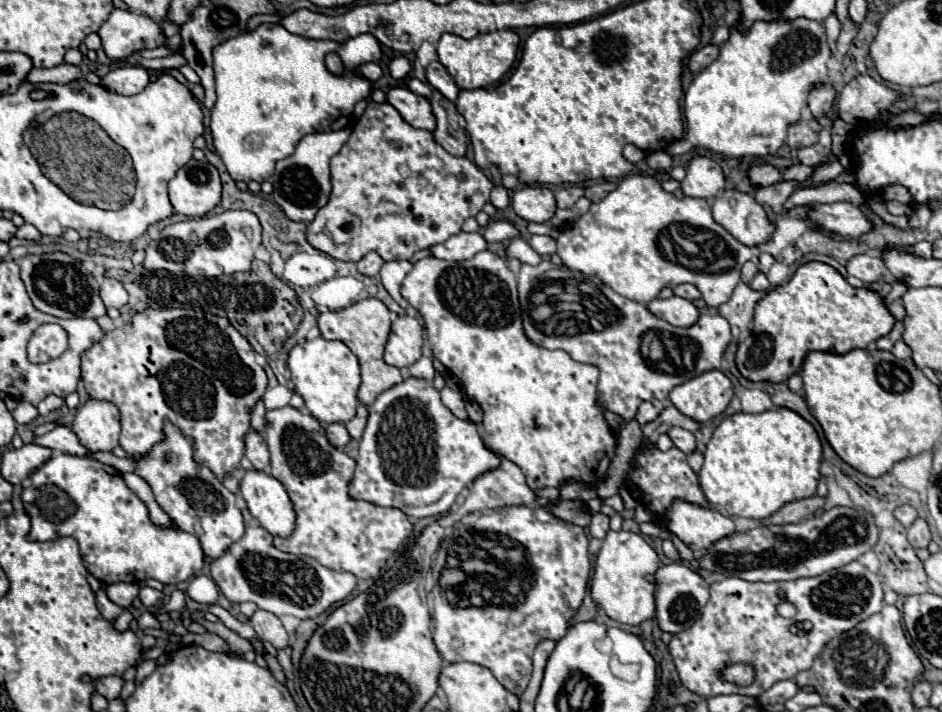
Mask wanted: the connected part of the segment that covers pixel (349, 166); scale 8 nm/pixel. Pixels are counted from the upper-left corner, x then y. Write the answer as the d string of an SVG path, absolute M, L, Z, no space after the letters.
M373 101L367 105L365 113L359 117L359 121L357 121L357 125L355 125L355 129L353 129L349 141L341 147L341 151L339 151L337 155L333 155L333 159L331 159L331 175L333 175L333 177L331 177L331 179L333 179L333 193L331 193L331 199L329 199L329 203L317 213L317 217L313 219L313 223L307 225L307 241L309 241L315 249L319 249L319 251L331 255L333 259L339 259L339 261L353 261L353 263L357 263L357 261L359 261L363 255L367 255L369 251L377 251L385 261L393 261L393 259L395 259L395 261L411 259L417 251L447 241L451 235L455 235L455 233L461 231L461 225L463 225L465 219L475 217L475 215L483 209L483 205L489 201L489 193L491 193L491 189L493 189L493 183L491 183L491 181L483 175L483 171L481 171L475 163L471 163L467 157L453 157L453 155L449 155L449 153L433 139L433 135L431 135L429 131L421 131L421 129L415 129L415 127L411 127L409 123L405 123L405 119L401 119L399 111L397 111L391 103L373 103Z

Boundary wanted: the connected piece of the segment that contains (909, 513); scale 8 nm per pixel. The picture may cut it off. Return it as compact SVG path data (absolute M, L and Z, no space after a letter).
M901 505L895 509L895 517L897 521L901 521L905 527L909 527L915 519L917 519L917 511L911 505Z

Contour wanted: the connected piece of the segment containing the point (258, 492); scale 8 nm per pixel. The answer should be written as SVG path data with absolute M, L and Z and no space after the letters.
M247 471L241 481L241 495L251 515L271 535L289 537L295 527L293 503L285 487L263 471Z

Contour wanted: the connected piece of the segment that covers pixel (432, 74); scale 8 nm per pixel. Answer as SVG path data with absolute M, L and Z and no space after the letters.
M431 61L427 67L427 81L439 91L443 93L449 101L455 101L459 95L459 87L455 85L453 77L447 73L447 69L439 63L439 61Z

